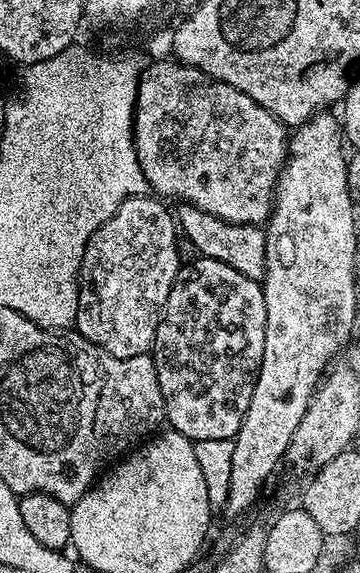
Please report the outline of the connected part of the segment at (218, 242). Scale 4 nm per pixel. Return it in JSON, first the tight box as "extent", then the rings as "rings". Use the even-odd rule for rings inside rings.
{"extent":[176,204,266,282],"rings":[[[179,204],[176,209],[176,225],[181,236],[194,244],[195,254],[216,259],[232,271],[240,271],[248,279],[261,282],[266,275],[266,231],[257,225],[228,223],[208,211],[200,211],[195,205]]]}

